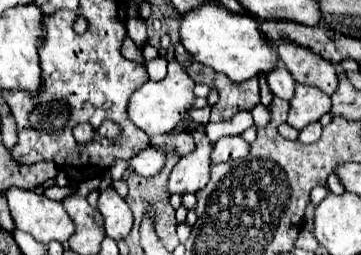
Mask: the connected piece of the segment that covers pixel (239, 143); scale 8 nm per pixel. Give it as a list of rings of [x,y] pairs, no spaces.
[[[242,136],[220,138],[214,144],[214,150],[212,150],[212,162],[218,164],[218,162],[228,162],[228,160],[244,158],[244,156],[248,156],[248,148],[250,148],[250,144]]]

